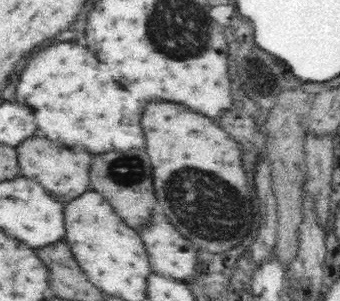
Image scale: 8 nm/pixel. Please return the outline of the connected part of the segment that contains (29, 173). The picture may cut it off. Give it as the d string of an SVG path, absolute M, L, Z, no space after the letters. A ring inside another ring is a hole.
M33 137L29 141L23 141L17 147L17 155L19 155L19 165L25 177L39 181L51 197L57 197L63 203L69 203L77 197L81 197L85 191L89 191L89 173L91 173L91 161L93 155L87 153L85 149L79 151L69 151L67 147L53 143L45 137Z

